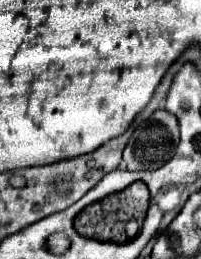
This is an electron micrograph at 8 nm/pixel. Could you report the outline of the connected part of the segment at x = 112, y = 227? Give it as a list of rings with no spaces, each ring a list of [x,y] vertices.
[[[135,182],[131,186],[127,186],[121,192],[115,192],[91,206],[87,206],[77,218],[75,218],[75,230],[81,236],[87,238],[95,238],[95,240],[109,240],[109,242],[127,242],[127,234],[125,234],[125,224],[135,218],[139,224],[145,220],[149,208],[149,188],[143,182]]]

